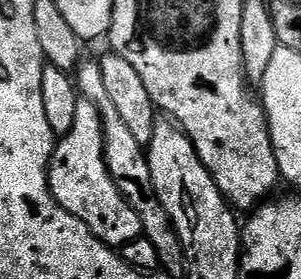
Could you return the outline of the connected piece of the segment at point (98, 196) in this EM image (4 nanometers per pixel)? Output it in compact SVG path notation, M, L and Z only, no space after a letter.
M81 98L78 110L74 113L74 126L70 134L57 139L52 161L48 164L48 189L58 206L74 214L74 218L82 218L82 222L90 226L90 230L103 244L118 250L126 242L141 239L142 222L138 214L126 206L126 198L118 194L118 186L114 186L110 170L106 170L104 123L94 102Z

